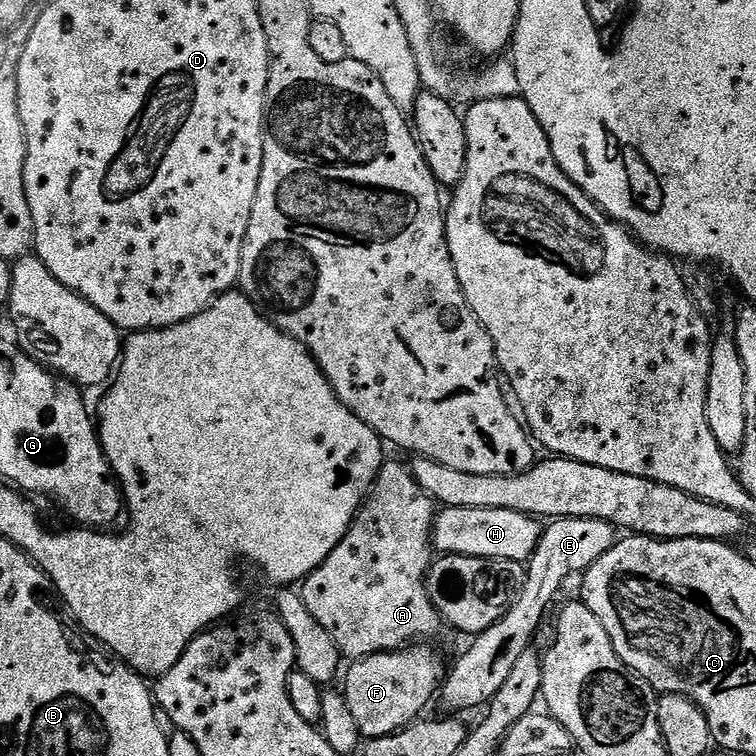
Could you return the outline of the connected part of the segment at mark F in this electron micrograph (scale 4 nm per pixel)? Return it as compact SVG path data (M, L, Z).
M416 642L407 648L400 649L399 652L379 652L373 656L363 656L360 660L351 665L352 669L343 677L344 685L342 691L346 702L350 706L350 714L354 714L354 722L358 722L358 730L361 737L373 740L389 736L399 732L401 728L407 728L409 724L416 723L421 719L424 707L432 700L432 695L437 695L442 681L446 676L446 664L444 660L423 643Z

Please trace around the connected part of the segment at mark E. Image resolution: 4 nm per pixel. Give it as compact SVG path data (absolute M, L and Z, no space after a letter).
M565 516L553 519L552 524L543 529L540 541L534 554L526 561L526 575L520 589L520 595L510 606L510 610L494 626L485 632L479 633L476 640L456 660L456 665L451 665L446 679L442 684L444 704L449 708L449 713L464 714L467 708L483 709L488 701L502 690L506 677L514 670L514 665L522 654L526 654L532 647L532 639L552 604L552 599L560 592L560 587L572 575L583 574L588 567L602 554L612 549L618 539L618 532L613 525L598 518L566 518Z

